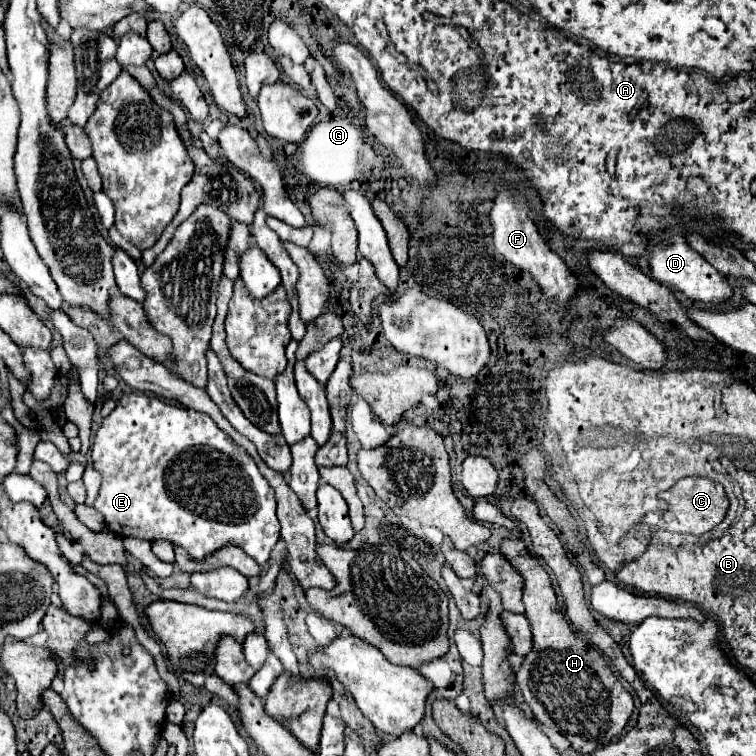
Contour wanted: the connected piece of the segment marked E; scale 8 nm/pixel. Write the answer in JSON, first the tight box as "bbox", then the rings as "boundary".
{"bbox":[92,392,280,566],"boundary":[[[142,392],[124,394],[96,430],[92,462],[102,474],[102,486],[94,508],[104,516],[106,528],[122,538],[144,540],[144,534],[150,534],[150,538],[146,538],[148,542],[160,538],[170,540],[172,544],[186,548],[194,560],[202,560],[218,548],[232,544],[242,548],[260,566],[268,562],[270,550],[280,538],[276,498],[270,484],[244,448],[224,434],[210,416]]]}

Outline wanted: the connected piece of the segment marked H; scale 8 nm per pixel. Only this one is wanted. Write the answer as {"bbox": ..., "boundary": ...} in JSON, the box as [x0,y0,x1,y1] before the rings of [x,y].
{"bbox":[500,540,634,754],"boundary":[[[502,540],[500,554],[504,554],[524,580],[524,616],[532,626],[532,650],[526,654],[516,672],[516,684],[522,698],[540,724],[566,736],[576,752],[590,754],[592,750],[606,746],[622,732],[634,710],[634,700],[614,676],[606,658],[598,654],[592,644],[584,642],[570,630],[548,574],[542,564],[528,554],[524,542]]]}

